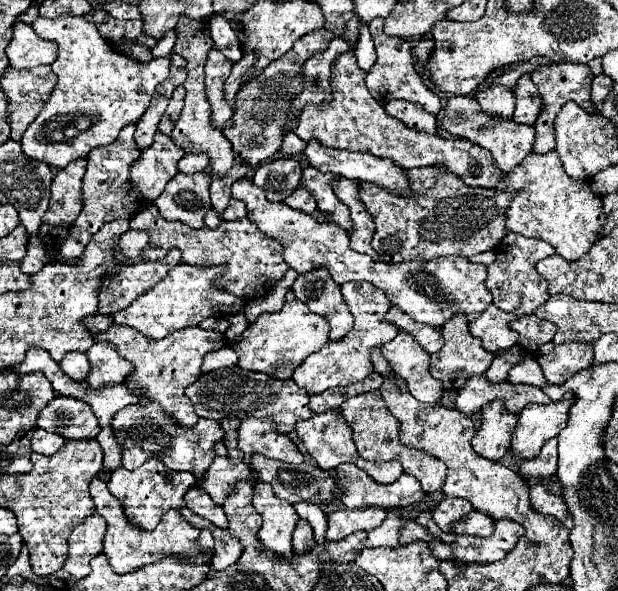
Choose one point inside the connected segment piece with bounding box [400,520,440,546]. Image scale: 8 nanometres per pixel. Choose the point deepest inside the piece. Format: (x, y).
(412, 532)

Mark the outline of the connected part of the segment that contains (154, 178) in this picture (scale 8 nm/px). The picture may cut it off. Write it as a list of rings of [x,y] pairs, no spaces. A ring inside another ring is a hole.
[[[156,132],[154,144],[146,150],[142,150],[140,158],[130,168],[130,182],[132,186],[138,186],[138,190],[148,200],[156,200],[168,180],[172,180],[178,174],[178,160],[186,152],[178,148],[168,136],[162,132]]]

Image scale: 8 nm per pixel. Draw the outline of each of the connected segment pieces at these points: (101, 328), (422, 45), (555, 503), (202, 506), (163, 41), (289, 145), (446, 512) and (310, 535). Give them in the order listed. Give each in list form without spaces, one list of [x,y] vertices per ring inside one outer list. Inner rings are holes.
[[[92,314],[88,318],[84,318],[84,326],[88,328],[90,334],[100,334],[100,332],[106,332],[112,323],[111,316],[104,314]]]
[[[424,38],[424,40],[420,40],[420,42],[416,44],[414,54],[416,54],[416,58],[418,58],[418,60],[426,62],[426,60],[428,60],[428,56],[432,54],[432,50],[434,50],[434,40],[432,40],[432,38]]]
[[[536,484],[530,488],[530,508],[540,514],[550,514],[558,518],[568,530],[572,530],[572,516],[560,496],[554,496],[548,492],[546,486]]]
[[[192,486],[184,496],[184,500],[186,500],[186,508],[190,508],[194,514],[210,520],[218,528],[228,528],[228,518],[224,510],[218,504],[214,504],[214,500],[204,490]]]
[[[174,30],[166,32],[164,38],[160,38],[158,44],[152,48],[154,56],[166,56],[166,54],[170,54],[172,48],[174,48],[174,42],[176,42],[176,32],[174,32]]]
[[[294,134],[294,140],[292,138],[284,138],[284,142],[282,142],[276,158],[282,156],[282,154],[300,154],[300,152],[304,152],[304,146],[306,146],[306,142],[300,140],[296,134]]]
[[[444,498],[434,510],[434,522],[440,526],[440,530],[444,532],[452,532],[450,526],[460,520],[462,516],[466,516],[468,512],[472,512],[472,504],[464,498]]]
[[[298,520],[294,532],[292,532],[292,546],[298,554],[304,554],[308,552],[312,546],[316,544],[314,540],[314,532],[312,532],[312,526],[308,524],[308,520]]]

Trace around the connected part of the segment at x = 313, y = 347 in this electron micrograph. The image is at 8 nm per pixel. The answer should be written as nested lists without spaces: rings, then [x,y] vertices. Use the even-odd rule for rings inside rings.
[[[292,300],[284,302],[280,312],[260,314],[256,322],[244,330],[244,334],[230,342],[230,346],[238,354],[238,366],[242,370],[264,372],[272,378],[288,380],[298,364],[302,364],[310,354],[318,352],[328,342],[328,332],[328,322],[322,316],[312,314],[304,302]]]

